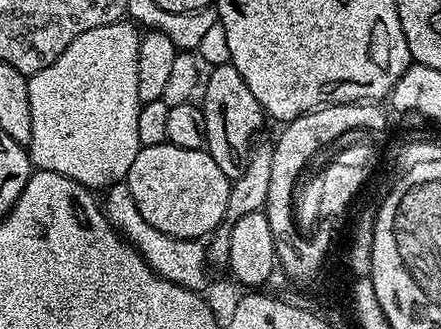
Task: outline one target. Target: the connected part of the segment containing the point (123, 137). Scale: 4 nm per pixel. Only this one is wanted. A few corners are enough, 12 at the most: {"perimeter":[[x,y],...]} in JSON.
{"perimeter":[[140,32],[80,34],[29,77],[35,169],[91,190],[140,147]]}

